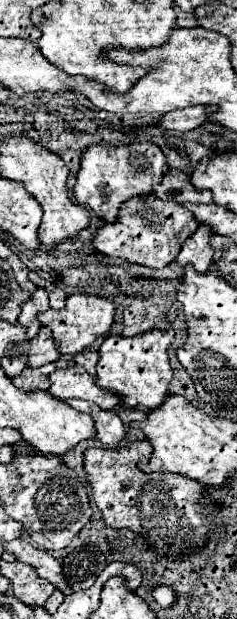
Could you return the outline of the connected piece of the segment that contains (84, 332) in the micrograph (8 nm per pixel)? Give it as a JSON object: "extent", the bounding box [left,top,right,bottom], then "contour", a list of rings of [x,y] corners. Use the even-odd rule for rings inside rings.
{"extent":[38,292,116,354],"contour":[[[76,292],[66,298],[66,306],[62,310],[48,308],[46,312],[38,314],[38,320],[54,332],[54,338],[60,346],[60,354],[78,354],[84,348],[92,346],[98,336],[108,334],[108,330],[114,322],[114,312],[116,312],[116,308],[108,298]]]}

